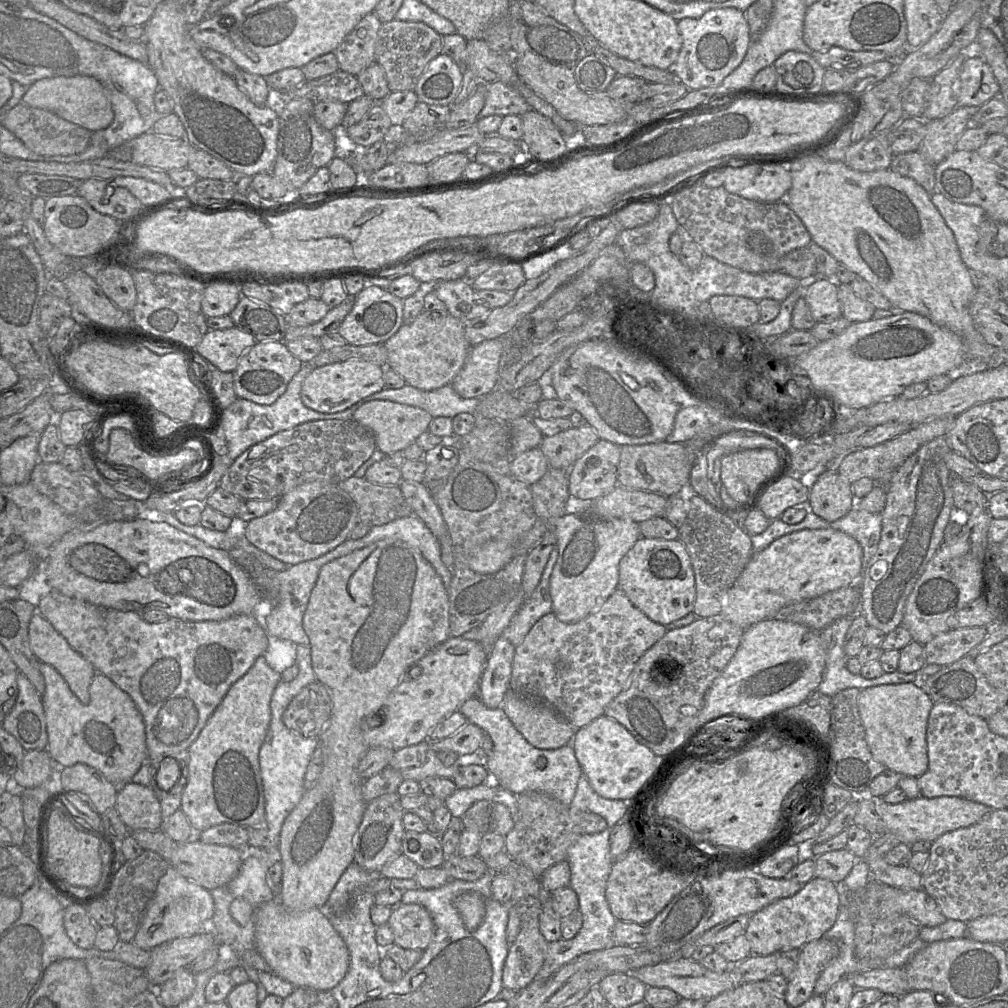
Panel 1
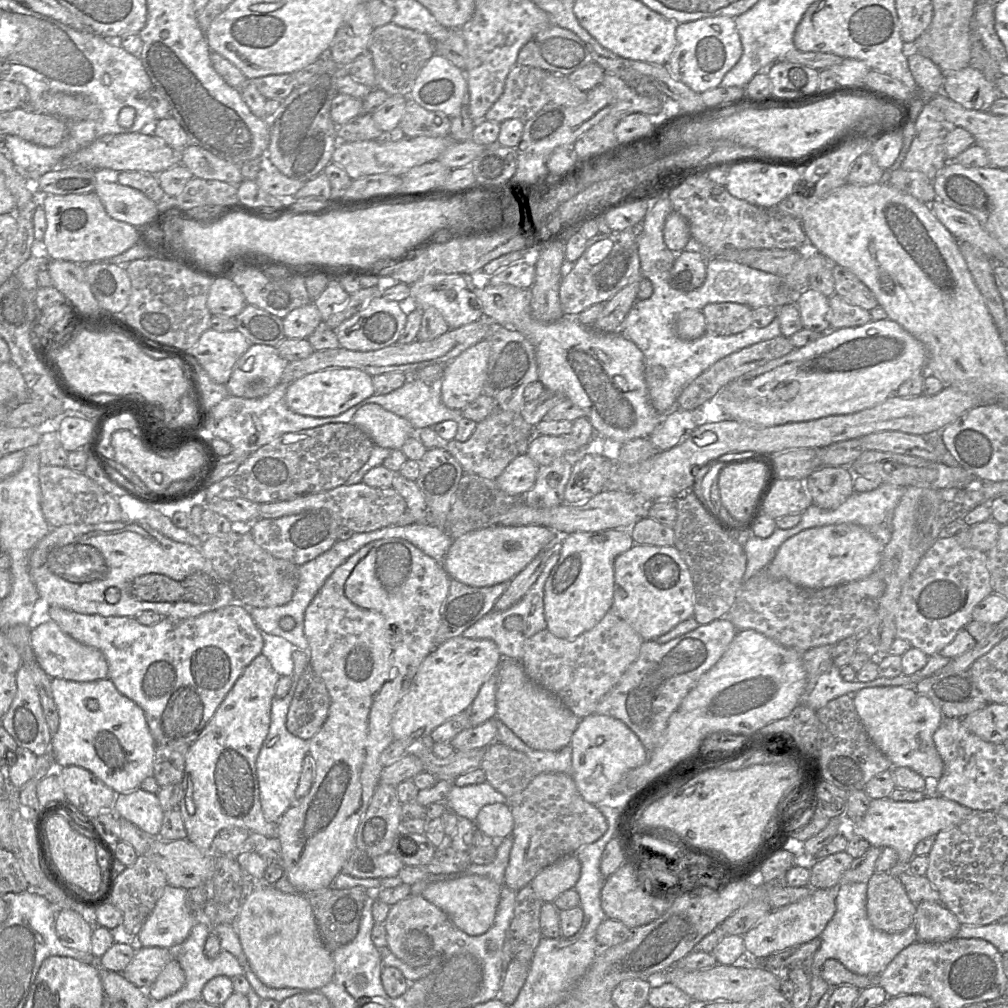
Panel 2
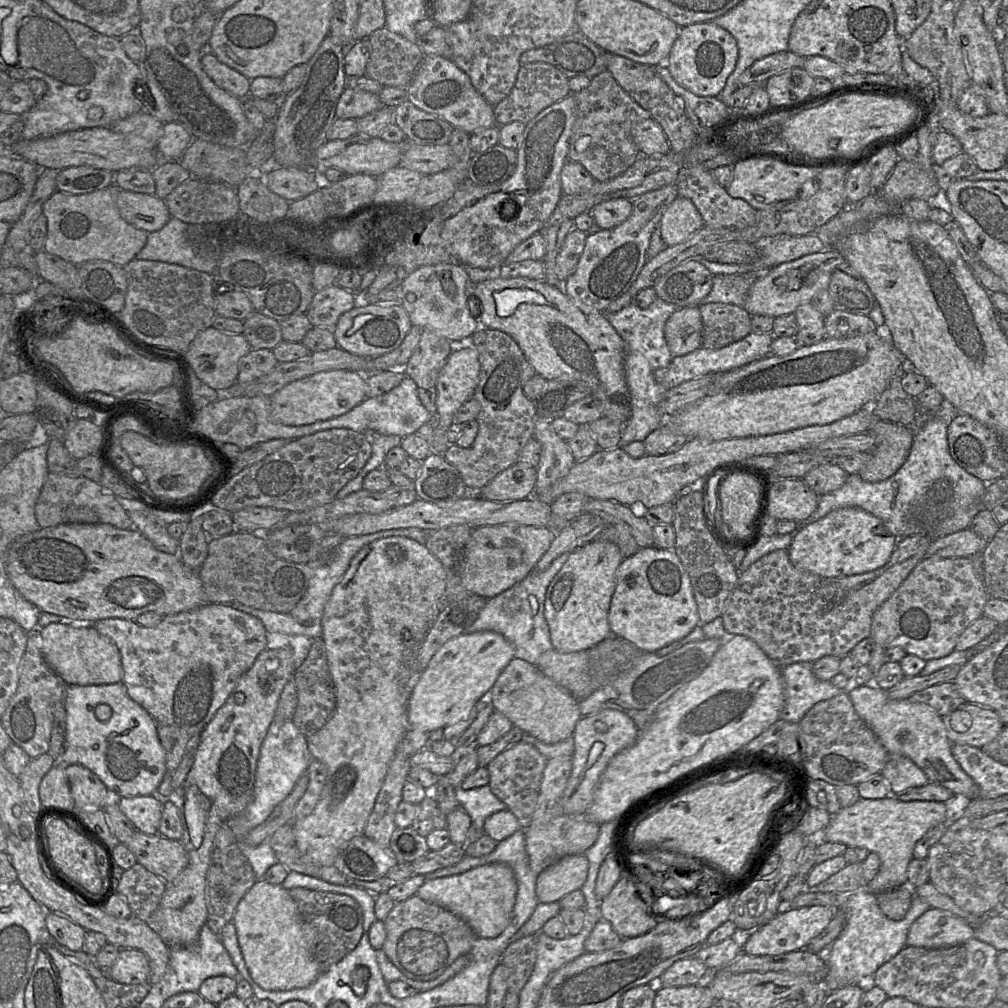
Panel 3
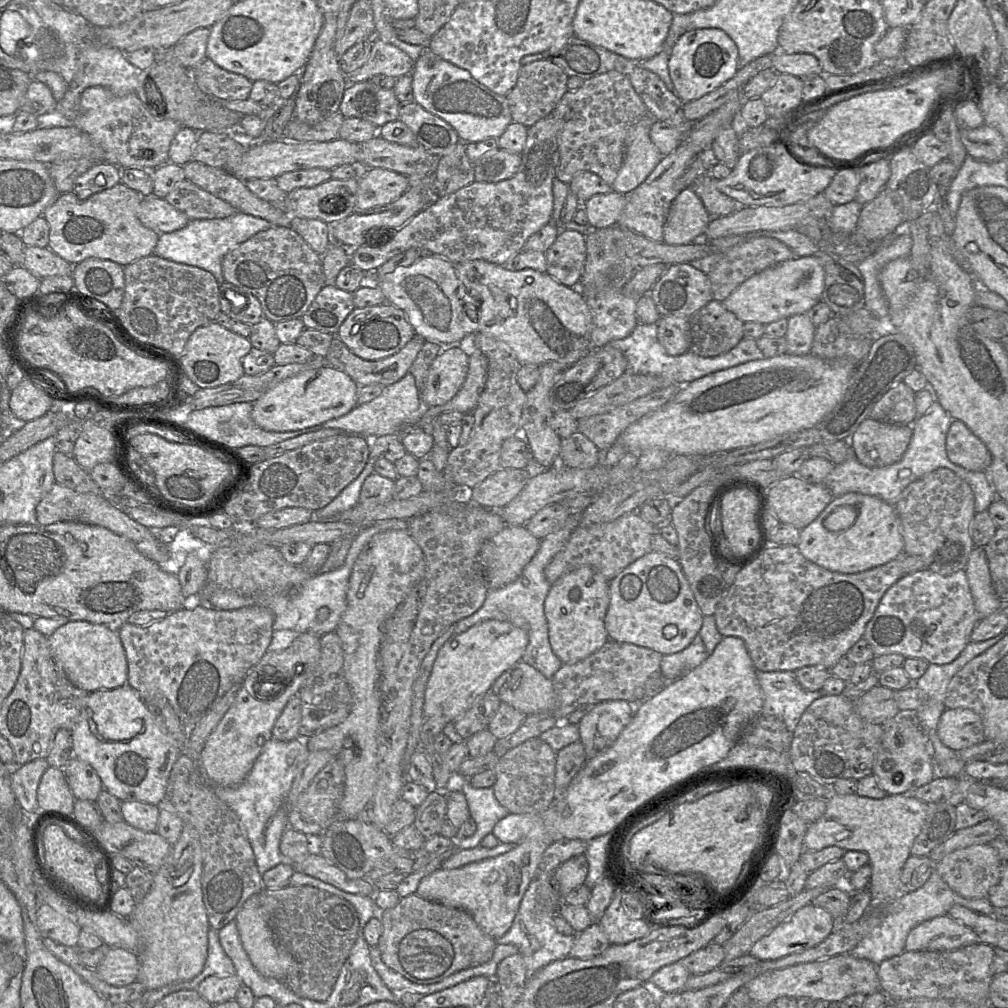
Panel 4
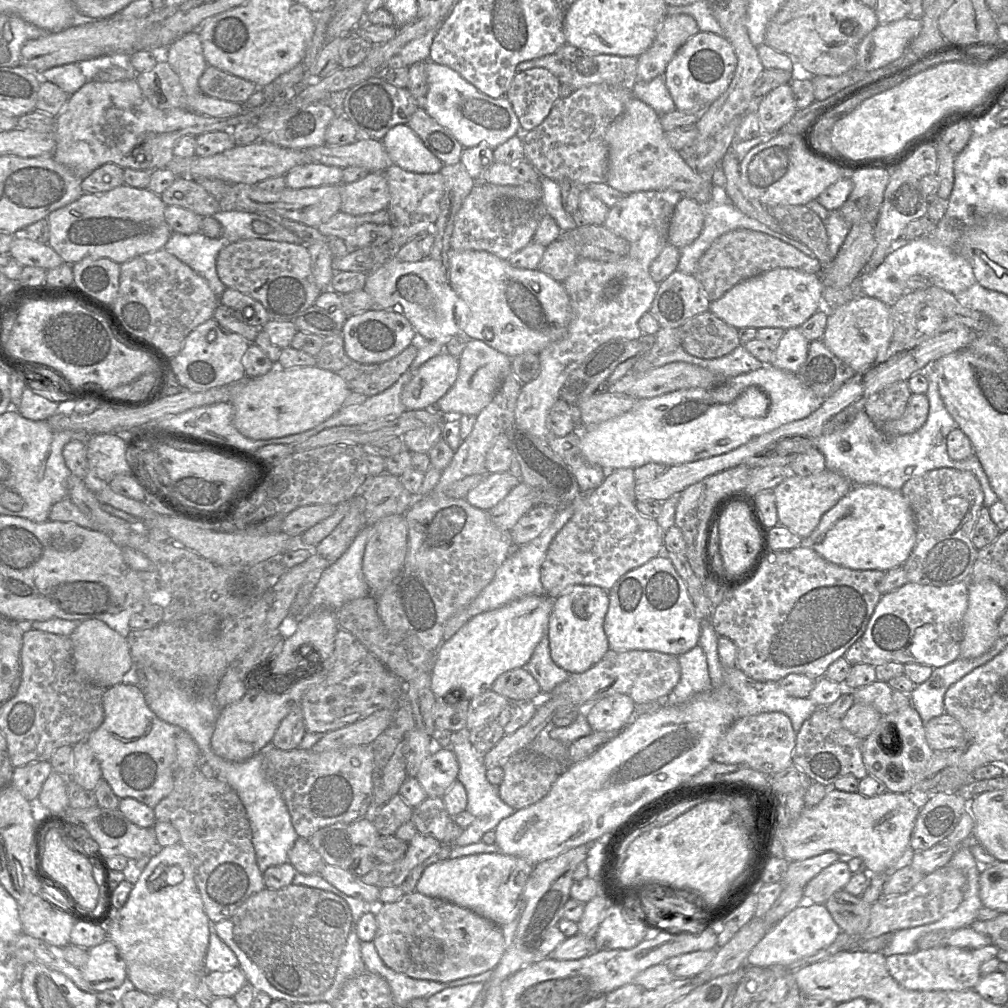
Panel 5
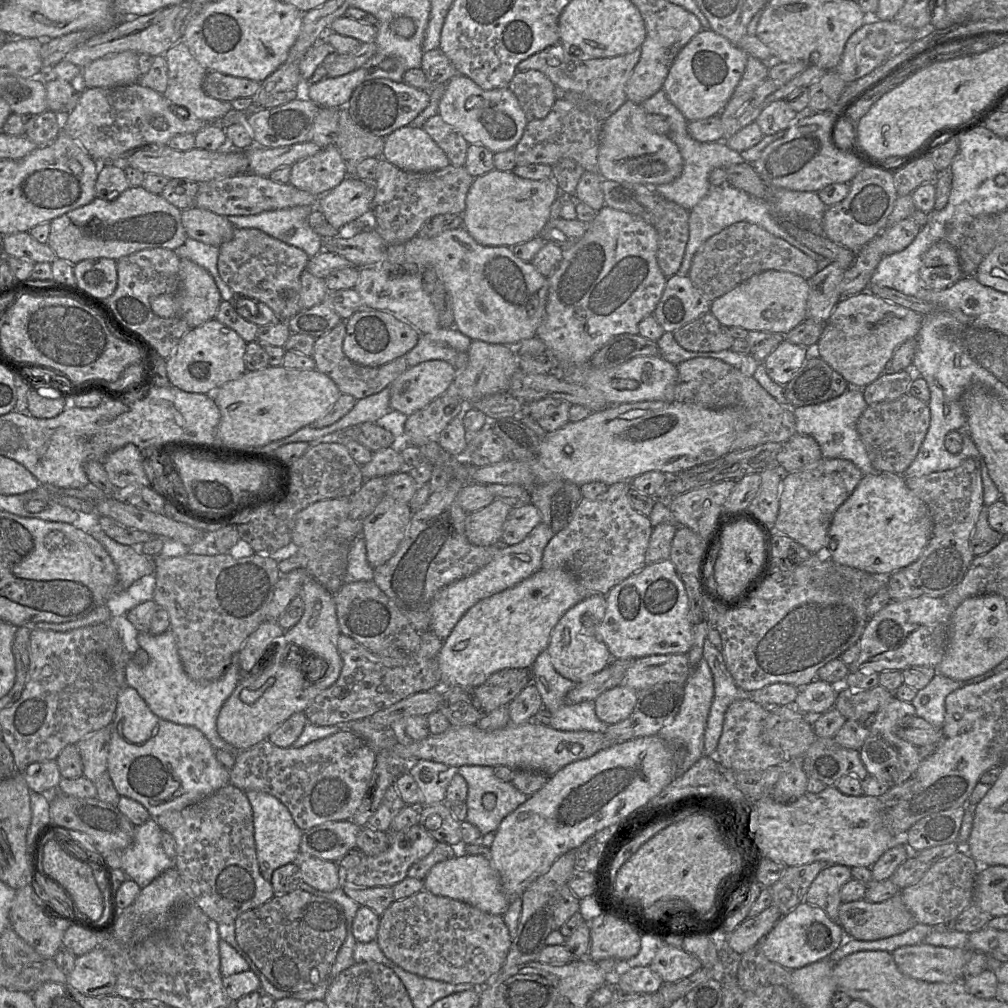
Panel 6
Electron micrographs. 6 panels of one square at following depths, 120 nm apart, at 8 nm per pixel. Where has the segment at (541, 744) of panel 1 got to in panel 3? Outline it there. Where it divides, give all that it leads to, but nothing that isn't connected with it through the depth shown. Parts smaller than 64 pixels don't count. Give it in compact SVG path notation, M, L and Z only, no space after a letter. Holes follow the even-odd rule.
M514 657L495 681L488 702L506 716L513 726L545 744L556 744L573 735L582 717L579 701L565 688L546 676L537 666Z

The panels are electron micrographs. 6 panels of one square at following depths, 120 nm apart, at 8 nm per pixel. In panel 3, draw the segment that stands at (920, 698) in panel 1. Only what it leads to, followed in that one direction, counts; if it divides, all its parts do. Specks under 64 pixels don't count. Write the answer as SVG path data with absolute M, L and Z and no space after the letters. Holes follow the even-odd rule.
M873 683L854 687L848 693L859 717L875 733L889 754L910 758L928 777L929 783L941 785L954 794L973 800L979 798L979 786L955 760L943 718L929 705L920 702L891 700L887 691Z

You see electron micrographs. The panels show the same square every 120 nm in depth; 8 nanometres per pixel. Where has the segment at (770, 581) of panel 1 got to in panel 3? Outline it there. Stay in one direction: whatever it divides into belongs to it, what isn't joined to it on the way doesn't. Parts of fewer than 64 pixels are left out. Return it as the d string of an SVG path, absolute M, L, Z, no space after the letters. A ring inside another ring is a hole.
M847 507L834 510L814 523L798 525L787 550L796 568L835 578L866 573L883 566L898 542L880 518L861 508Z

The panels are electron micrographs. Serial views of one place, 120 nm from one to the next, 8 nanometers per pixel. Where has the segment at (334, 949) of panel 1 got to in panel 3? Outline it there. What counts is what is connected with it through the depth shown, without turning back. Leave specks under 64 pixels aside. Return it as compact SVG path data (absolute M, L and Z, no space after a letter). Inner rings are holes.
M257 880L239 901L232 923L249 974L262 989L305 988L321 975L313 954L313 928L303 920L289 890L282 885Z

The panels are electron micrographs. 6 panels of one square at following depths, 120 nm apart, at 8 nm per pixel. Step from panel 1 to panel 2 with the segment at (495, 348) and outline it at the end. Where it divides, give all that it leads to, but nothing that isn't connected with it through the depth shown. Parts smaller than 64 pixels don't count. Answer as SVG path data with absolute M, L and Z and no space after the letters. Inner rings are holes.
M484 339L445 364L439 382L445 406L462 410L483 393L490 350L489 341Z

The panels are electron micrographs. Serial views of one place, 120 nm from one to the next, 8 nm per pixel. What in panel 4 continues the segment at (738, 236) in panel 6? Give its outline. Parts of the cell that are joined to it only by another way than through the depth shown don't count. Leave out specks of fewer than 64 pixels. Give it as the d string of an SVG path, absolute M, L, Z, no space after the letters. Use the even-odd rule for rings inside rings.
M750 237L748 240L737 244L727 250L722 259L707 274L712 297L715 300L725 300L737 287L753 275L786 260L796 259L792 250L781 241L770 237Z

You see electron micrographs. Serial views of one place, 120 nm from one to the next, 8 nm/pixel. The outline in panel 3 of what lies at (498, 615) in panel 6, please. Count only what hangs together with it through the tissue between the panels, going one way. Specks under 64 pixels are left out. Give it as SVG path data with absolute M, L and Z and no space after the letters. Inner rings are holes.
M493 631L463 633L449 639L433 655L411 691L406 708L408 727L433 731L465 718L477 702L488 698L495 681L514 657L513 645Z

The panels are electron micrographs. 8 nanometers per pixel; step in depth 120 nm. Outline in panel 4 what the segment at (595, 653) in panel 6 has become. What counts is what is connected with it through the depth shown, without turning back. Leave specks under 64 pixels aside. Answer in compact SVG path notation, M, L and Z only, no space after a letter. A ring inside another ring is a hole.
M582 566L558 579L544 604L549 641L563 664L579 662L603 647L609 639L605 617L610 605L610 581L590 566Z

